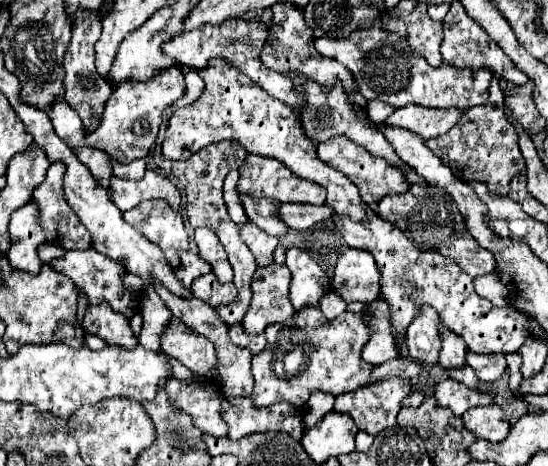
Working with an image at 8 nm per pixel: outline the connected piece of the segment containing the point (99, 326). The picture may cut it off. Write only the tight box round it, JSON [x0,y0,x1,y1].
[83,304,137,350]

